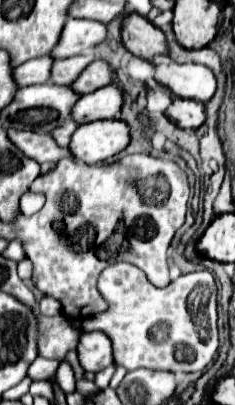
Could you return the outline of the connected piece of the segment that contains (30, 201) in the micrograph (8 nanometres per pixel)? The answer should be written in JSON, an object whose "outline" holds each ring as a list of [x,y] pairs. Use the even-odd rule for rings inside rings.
{"outline":[[[26,192],[26,194],[22,196],[22,200],[20,200],[20,208],[22,208],[22,212],[24,212],[26,216],[32,216],[32,214],[36,214],[36,212],[44,206],[44,202],[46,202],[46,196],[44,196],[44,194]]]}

